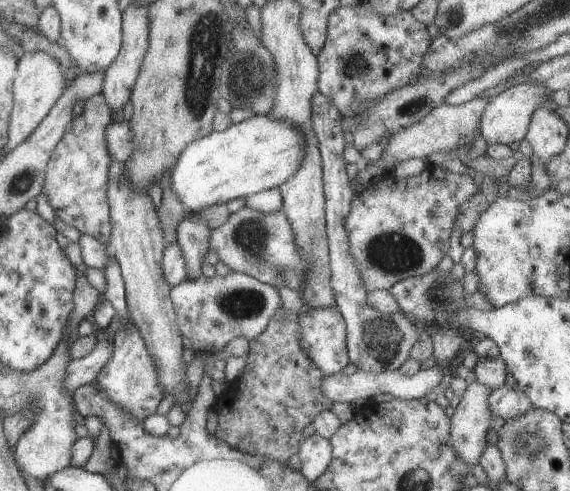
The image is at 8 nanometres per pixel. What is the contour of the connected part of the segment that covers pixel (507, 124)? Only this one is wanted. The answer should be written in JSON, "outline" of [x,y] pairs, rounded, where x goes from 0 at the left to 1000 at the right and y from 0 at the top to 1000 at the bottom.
{"outline":[[[930,165],[930,169],[905,169],[874,193],[860,196],[849,226],[846,226],[846,238],[842,238],[844,273],[851,291],[854,295],[863,295],[863,291],[893,293],[921,283],[926,246],[930,246],[933,230],[947,220],[949,210],[967,204],[967,187],[958,177],[951,177],[947,169]]]}

